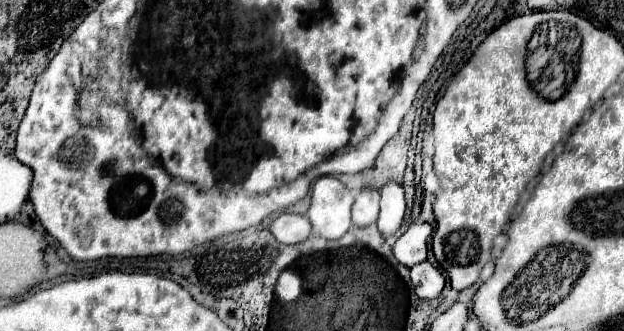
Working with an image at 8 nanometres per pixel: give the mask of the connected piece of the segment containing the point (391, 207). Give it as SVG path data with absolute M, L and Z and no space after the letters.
M387 183L381 187L381 213L377 227L381 235L393 235L405 215L405 195L403 187L397 183Z

